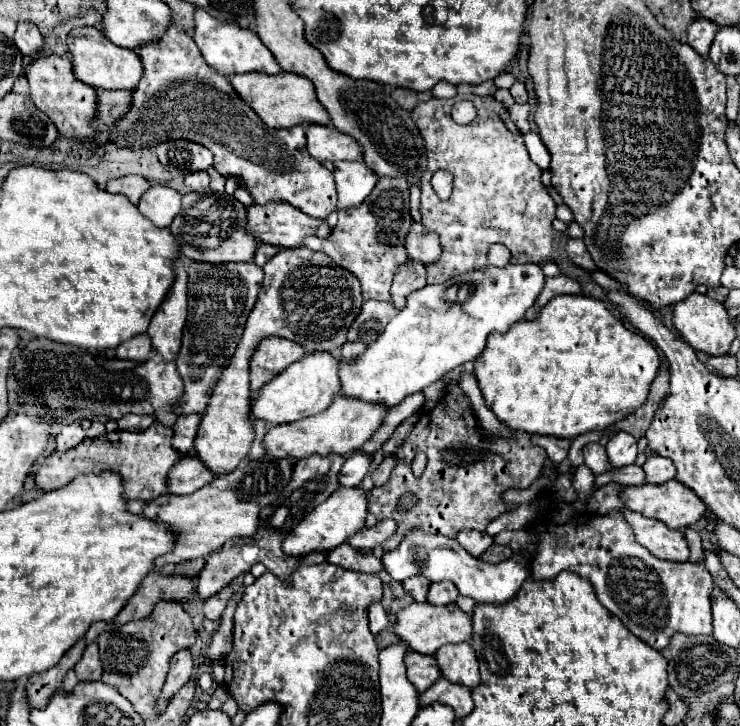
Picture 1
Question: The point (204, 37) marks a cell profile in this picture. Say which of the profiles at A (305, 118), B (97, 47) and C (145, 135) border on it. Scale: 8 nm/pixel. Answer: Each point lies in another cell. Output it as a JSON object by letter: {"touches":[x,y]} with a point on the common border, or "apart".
{"A":{"touches":[256,71]},"B":"apart","C":{"touches":[205,60]}}

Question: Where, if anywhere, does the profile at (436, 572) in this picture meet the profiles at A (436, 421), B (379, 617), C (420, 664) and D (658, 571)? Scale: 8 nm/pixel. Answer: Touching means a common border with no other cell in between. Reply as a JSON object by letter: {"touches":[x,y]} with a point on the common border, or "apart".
{"A":{"touches":[421,531]},"B":"apart","C":"apart","D":{"touches":[529,567]}}

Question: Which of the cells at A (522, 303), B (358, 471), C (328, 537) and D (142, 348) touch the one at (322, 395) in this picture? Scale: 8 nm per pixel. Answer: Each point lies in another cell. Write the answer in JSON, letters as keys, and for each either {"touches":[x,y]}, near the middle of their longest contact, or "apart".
{"A":{"touches":[339,376]},"B":"apart","C":"apart","D":"apart"}

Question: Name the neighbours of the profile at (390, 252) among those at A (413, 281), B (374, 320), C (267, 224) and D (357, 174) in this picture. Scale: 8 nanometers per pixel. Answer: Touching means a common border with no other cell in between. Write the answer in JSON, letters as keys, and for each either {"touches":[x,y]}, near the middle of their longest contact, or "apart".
{"A":{"touches":[393,278]},"B":{"touches":[377,300]},"C":{"touches":[318,236]},"D":{"touches":[363,200]}}

